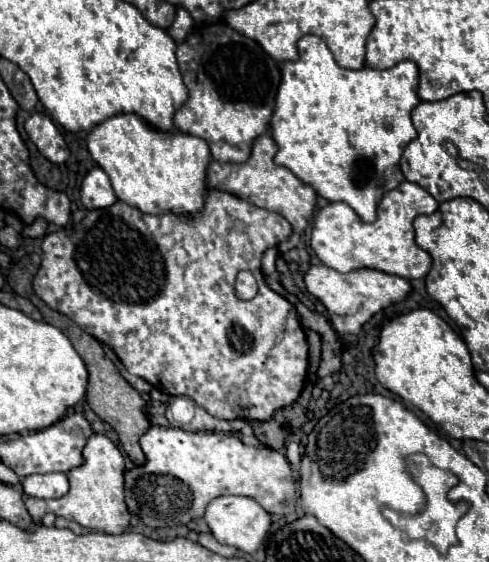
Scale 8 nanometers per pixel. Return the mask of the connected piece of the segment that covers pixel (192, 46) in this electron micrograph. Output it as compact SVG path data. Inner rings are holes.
M214 23L210 27L196 29L188 35L176 51L178 67L188 87L188 101L174 115L174 125L178 131L200 137L208 143L212 157L220 163L244 163L252 153L252 143L256 137L270 129L270 119L276 105L276 93L282 79L280 65L250 37L240 35L226 23Z

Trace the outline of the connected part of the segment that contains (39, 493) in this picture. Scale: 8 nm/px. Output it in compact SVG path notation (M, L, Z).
M46 473L30 475L22 483L24 493L38 499L58 499L68 493L68 477L64 473Z

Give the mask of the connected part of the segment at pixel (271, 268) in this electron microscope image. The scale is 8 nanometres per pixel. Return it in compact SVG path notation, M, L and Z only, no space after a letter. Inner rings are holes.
M268 249L264 253L264 259L262 259L262 271L266 275L272 275L276 273L276 257L278 257L278 251L276 249Z

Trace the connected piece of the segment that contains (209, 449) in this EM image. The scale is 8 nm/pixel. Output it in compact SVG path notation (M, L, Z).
M152 425L140 439L142 451L146 455L146 463L140 467L132 467L126 471L126 503L128 509L140 517L148 527L172 527L172 525L186 525L188 521L202 517L206 511L206 505L220 497L220 495L242 495L258 501L268 513L278 515L290 515L294 513L296 503L296 491L294 491L294 479L288 459L274 449L268 449L264 445L250 447L244 445L238 437L230 433L190 433L184 429L172 429L172 427L160 427Z

